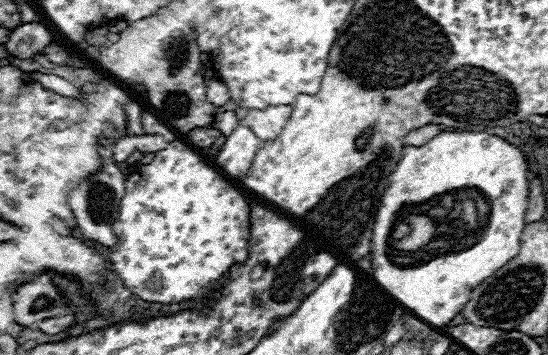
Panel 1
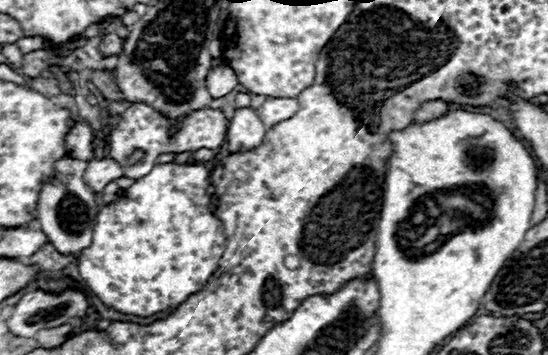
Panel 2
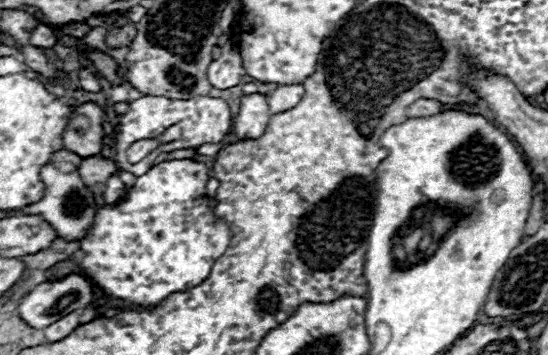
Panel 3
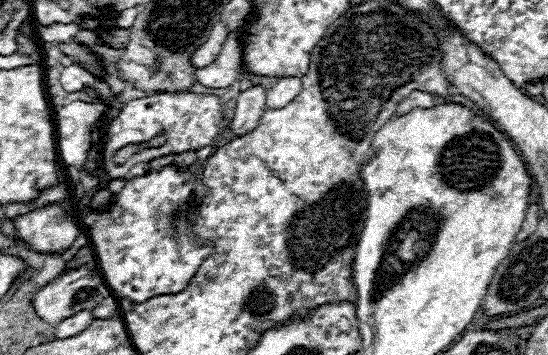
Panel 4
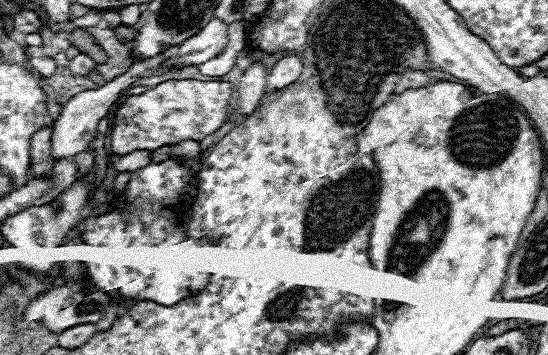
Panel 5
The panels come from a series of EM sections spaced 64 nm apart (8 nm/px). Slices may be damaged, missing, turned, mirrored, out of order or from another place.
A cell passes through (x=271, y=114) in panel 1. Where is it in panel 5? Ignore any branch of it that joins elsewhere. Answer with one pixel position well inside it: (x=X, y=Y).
(x=288, y=70)

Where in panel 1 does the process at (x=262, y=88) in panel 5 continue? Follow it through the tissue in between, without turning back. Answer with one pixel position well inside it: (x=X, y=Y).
(x=239, y=149)

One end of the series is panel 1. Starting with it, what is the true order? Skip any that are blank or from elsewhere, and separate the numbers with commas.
1, 2, 3, 4, 5

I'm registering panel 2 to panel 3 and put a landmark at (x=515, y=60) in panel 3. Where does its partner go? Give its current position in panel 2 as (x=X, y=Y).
(x=519, y=54)

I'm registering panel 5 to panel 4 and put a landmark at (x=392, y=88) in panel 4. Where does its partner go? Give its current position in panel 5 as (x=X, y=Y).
(x=389, y=72)

